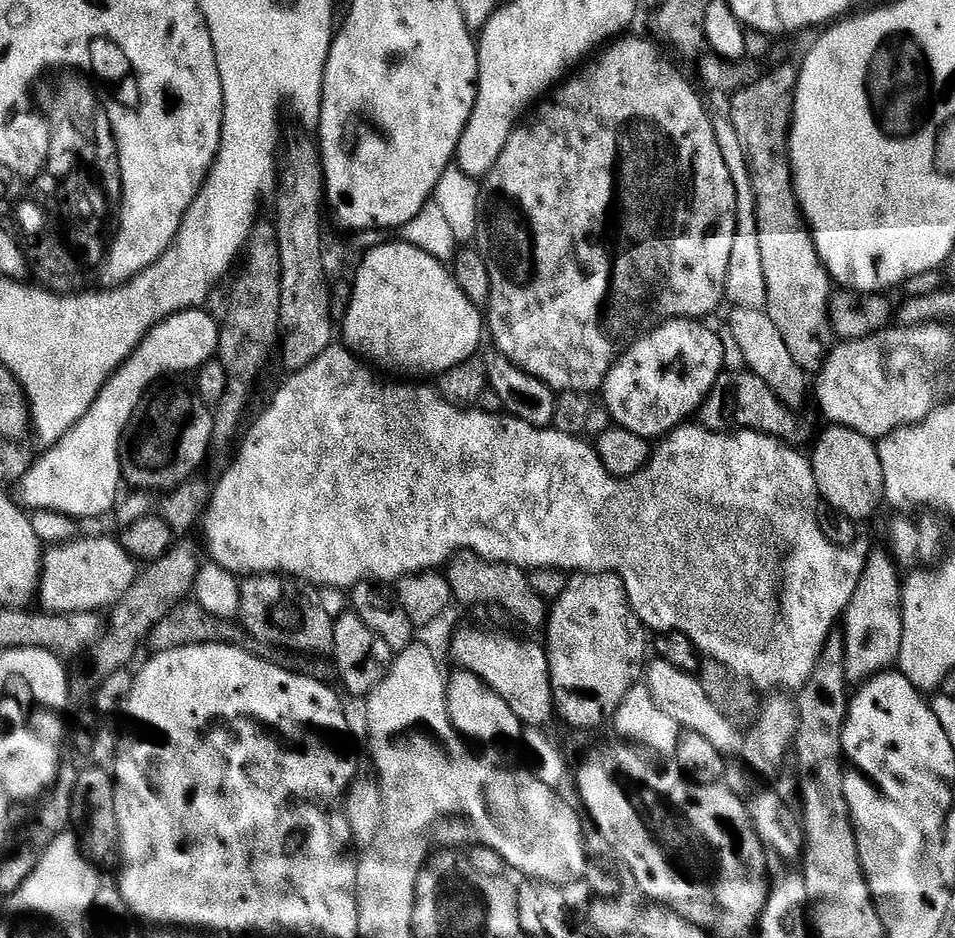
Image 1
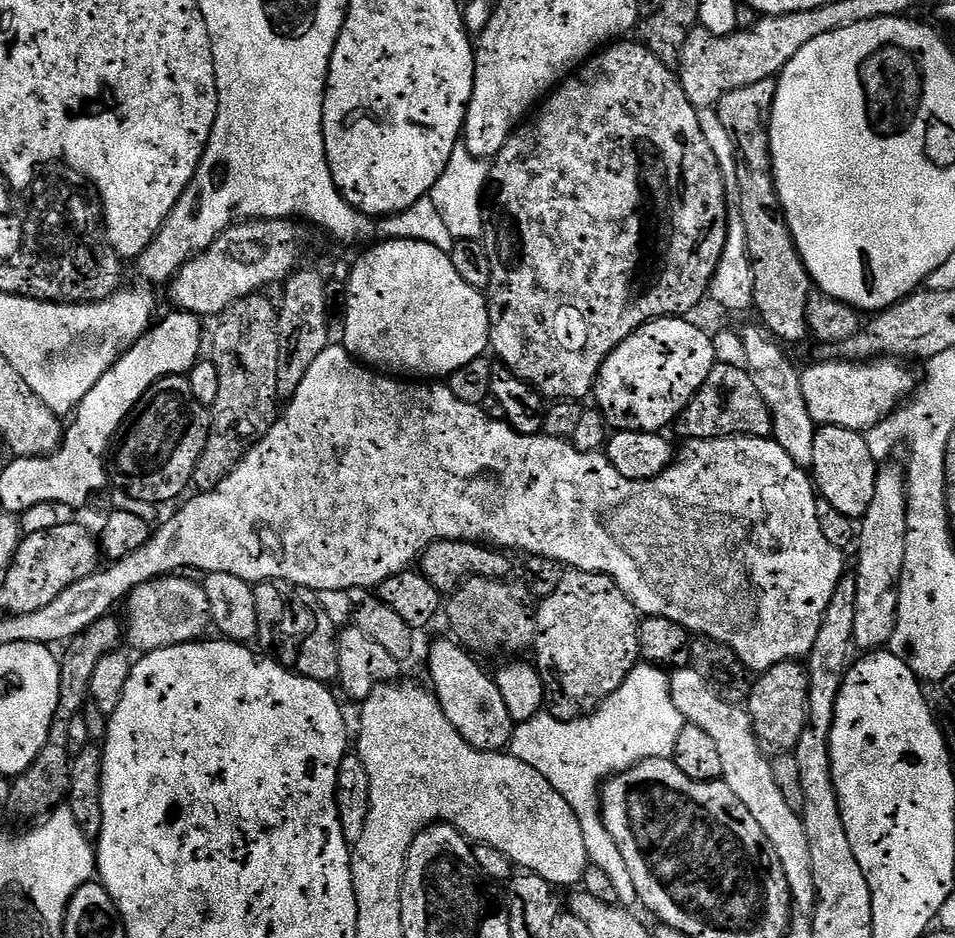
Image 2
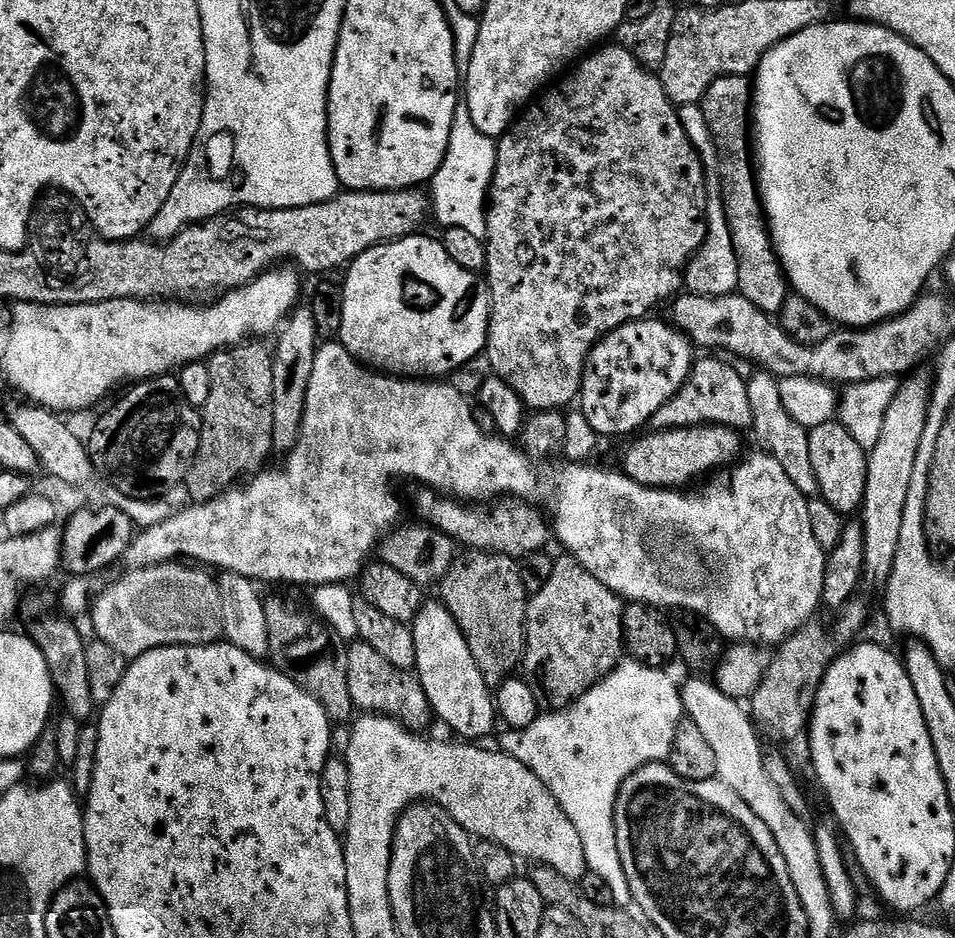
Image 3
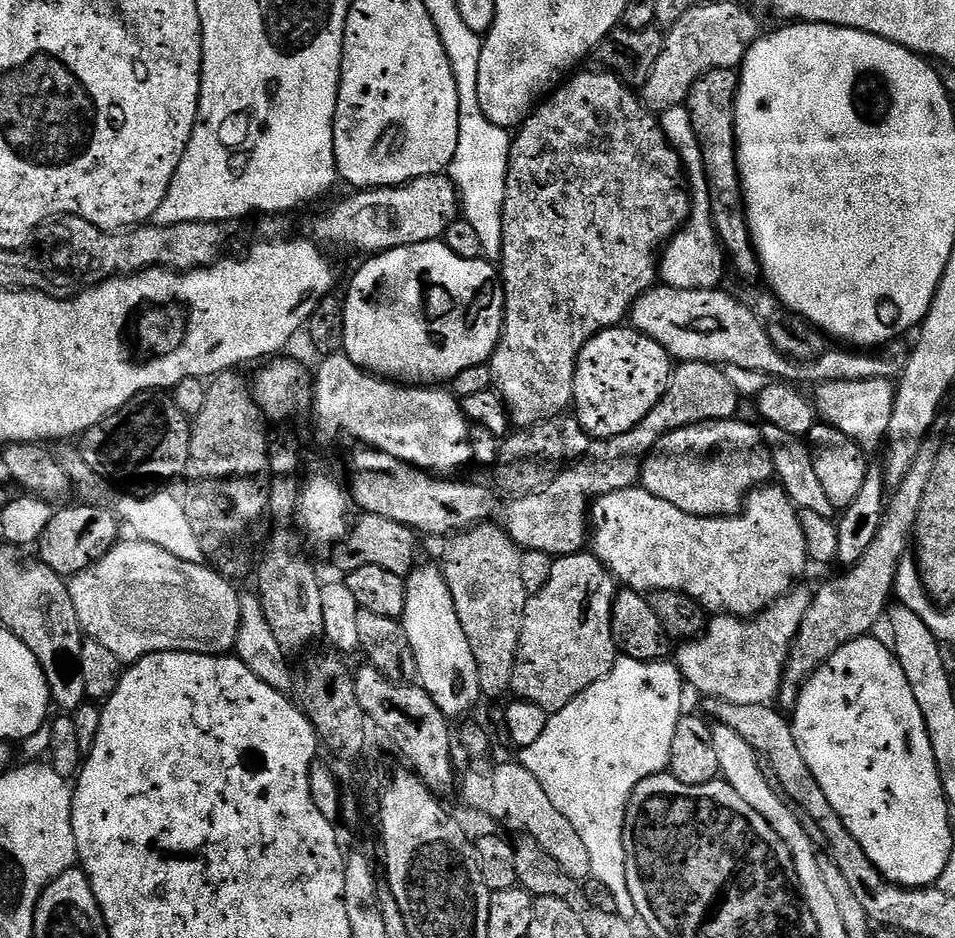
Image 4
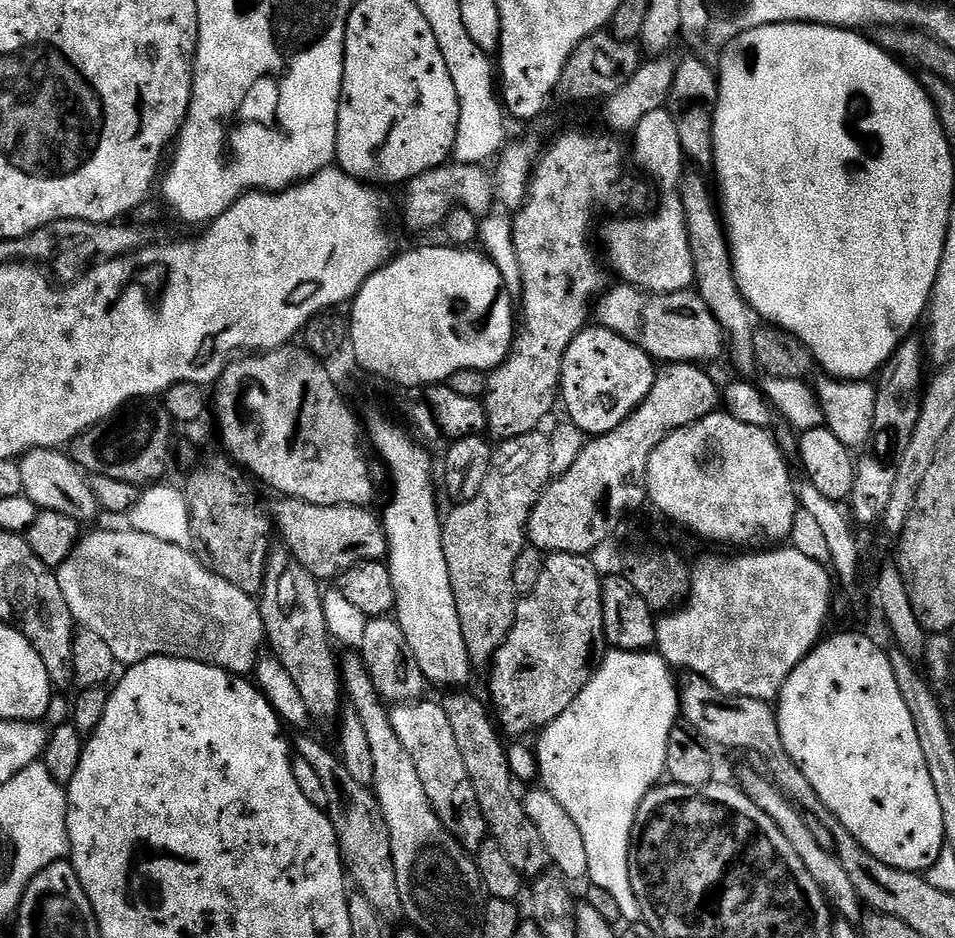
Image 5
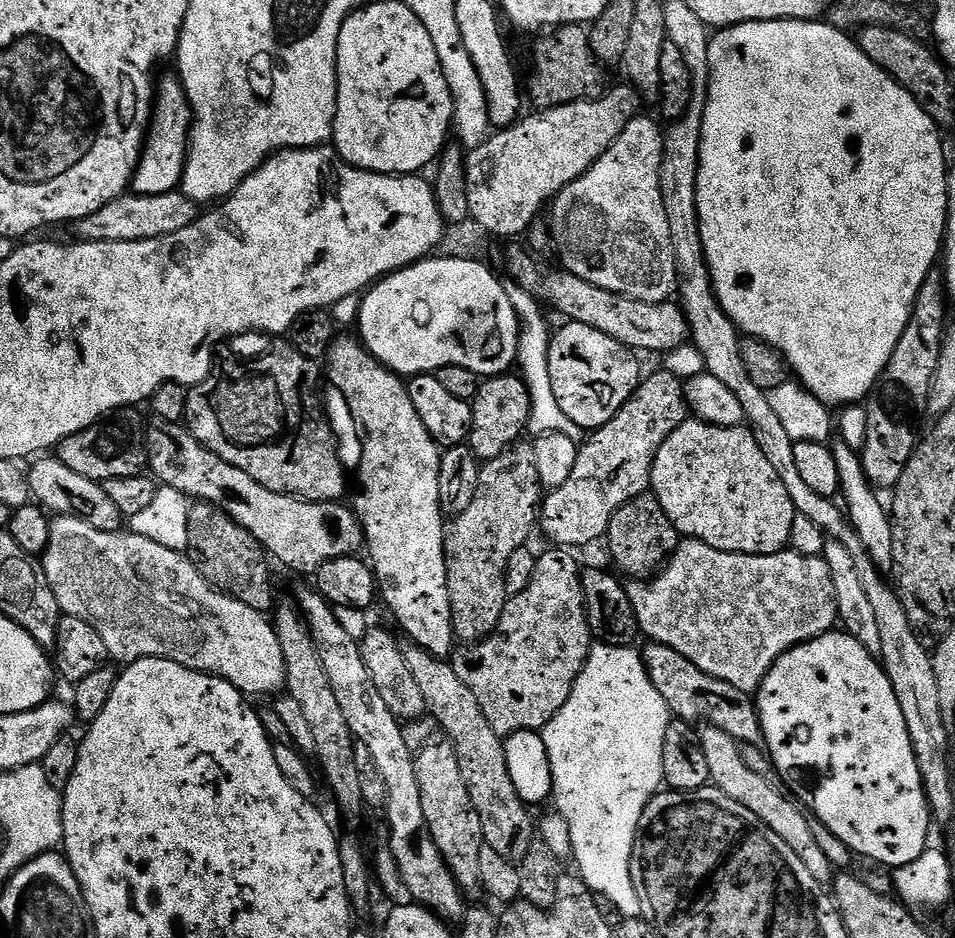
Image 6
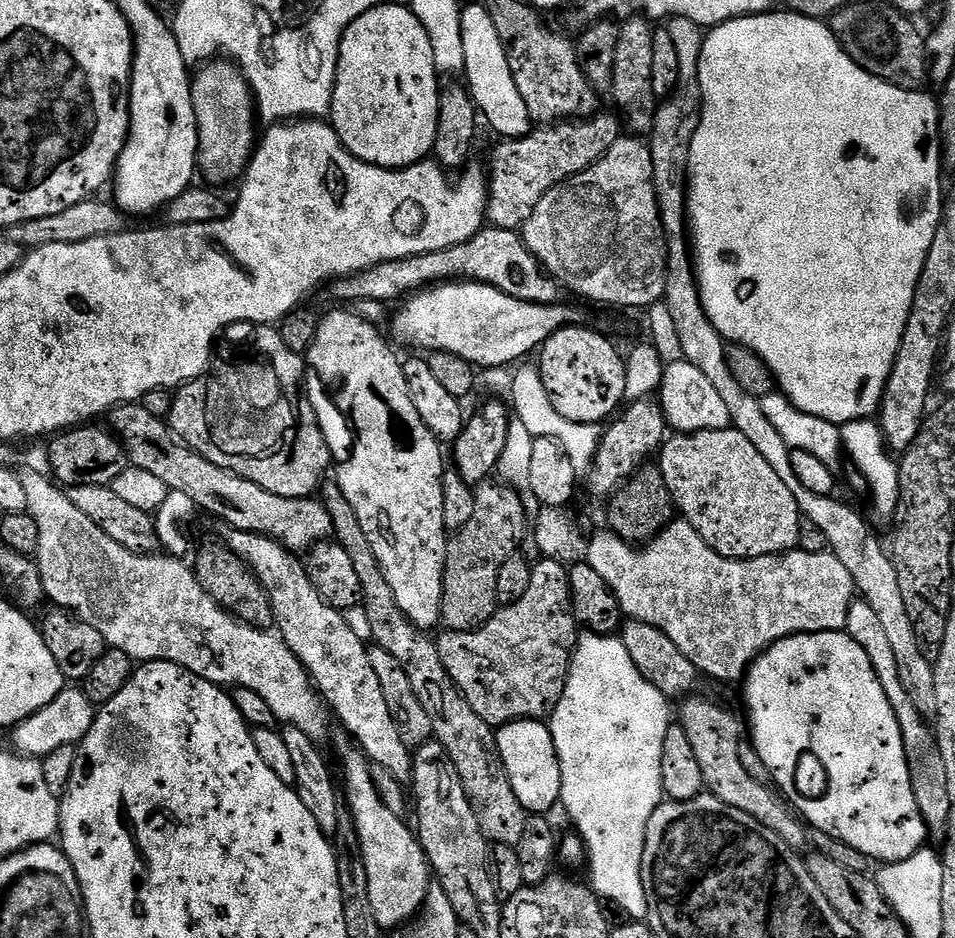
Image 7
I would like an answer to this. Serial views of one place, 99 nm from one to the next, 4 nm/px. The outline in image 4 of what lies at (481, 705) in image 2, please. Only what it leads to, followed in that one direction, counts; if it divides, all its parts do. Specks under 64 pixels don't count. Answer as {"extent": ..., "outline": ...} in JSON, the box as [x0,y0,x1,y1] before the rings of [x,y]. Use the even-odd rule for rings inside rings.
{"extent":[402,563,482,716],"outline":[[[435,563],[423,564],[413,568],[406,577],[406,610],[402,617],[406,638],[410,638],[410,650],[414,650],[418,684],[434,698],[434,706],[438,706],[444,716],[464,716],[482,700],[478,665],[474,660],[473,651],[470,650],[470,641],[462,630],[462,622],[458,622],[458,610],[454,610],[454,598],[450,598],[450,586],[446,586],[443,572]]]}

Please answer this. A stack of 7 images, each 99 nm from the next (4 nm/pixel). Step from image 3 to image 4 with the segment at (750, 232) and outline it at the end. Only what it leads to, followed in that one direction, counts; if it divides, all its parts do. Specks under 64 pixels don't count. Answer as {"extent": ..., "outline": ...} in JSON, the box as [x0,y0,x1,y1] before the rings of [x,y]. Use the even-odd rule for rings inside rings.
{"extent":[686,68,760,280],"outline":[[[734,68],[722,70],[710,70],[694,82],[686,101],[686,107],[690,114],[690,122],[694,126],[694,134],[702,146],[702,162],[704,173],[708,179],[710,190],[710,202],[712,203],[712,221],[716,230],[716,239],[724,250],[727,263],[744,280],[760,280],[760,259],[756,253],[756,247],[752,244],[752,235],[748,229],[748,211],[744,208],[744,186],[740,182],[740,167],[736,161],[736,99],[740,89],[740,73]]]}

